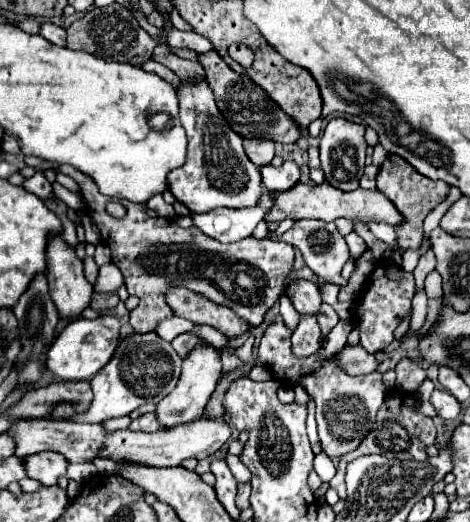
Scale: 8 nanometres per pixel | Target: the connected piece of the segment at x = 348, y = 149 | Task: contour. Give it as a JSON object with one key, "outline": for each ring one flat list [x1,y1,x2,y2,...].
{"outline":[[343,118,329,120,319,144,319,152,321,152,321,168,325,172,325,180,331,186,347,192,359,188,359,180,365,168,365,150,367,150,367,142,363,134,365,134,365,128,361,124,353,124]]}

